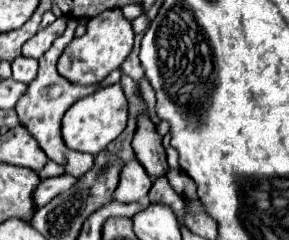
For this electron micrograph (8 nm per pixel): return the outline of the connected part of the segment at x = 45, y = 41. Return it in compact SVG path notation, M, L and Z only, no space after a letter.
M60 16L60 18L56 18L56 22L52 22L48 28L42 28L38 34L34 34L34 36L22 46L22 56L26 56L26 58L36 58L36 60L38 60L38 58L52 46L52 42L64 32L66 24L68 24L68 16Z

